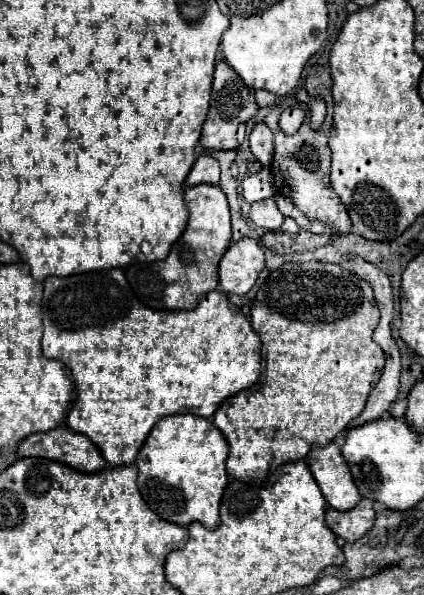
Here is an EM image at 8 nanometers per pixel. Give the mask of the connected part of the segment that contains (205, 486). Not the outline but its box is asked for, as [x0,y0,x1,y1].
[135,414,229,530]

